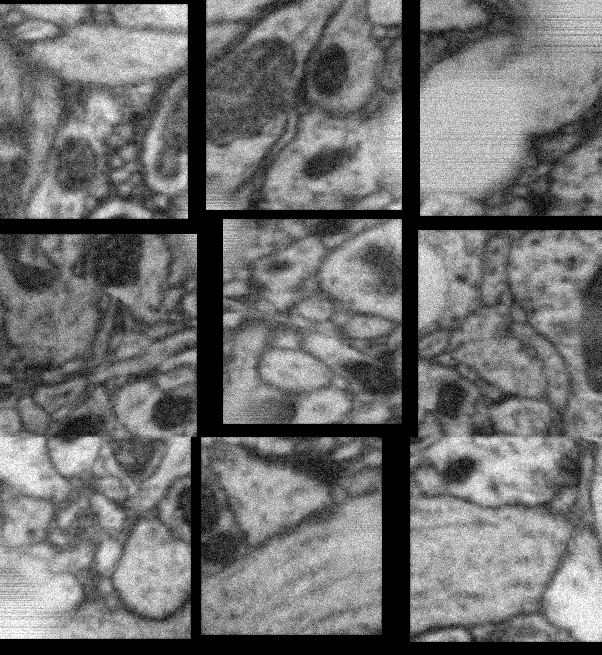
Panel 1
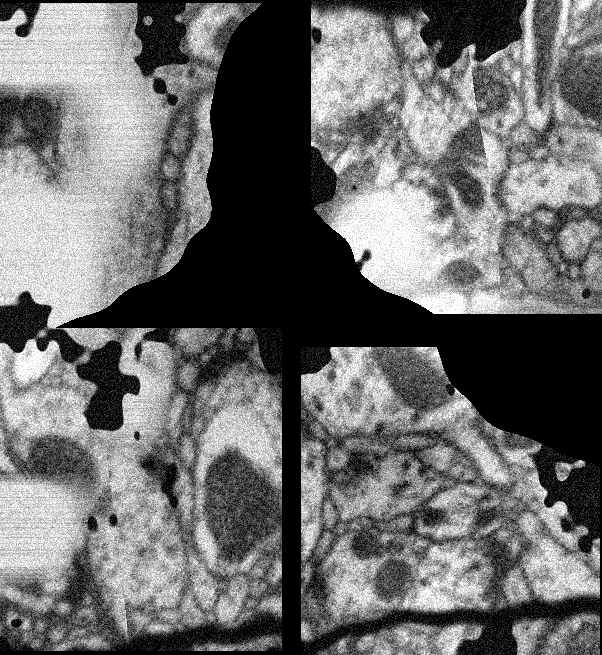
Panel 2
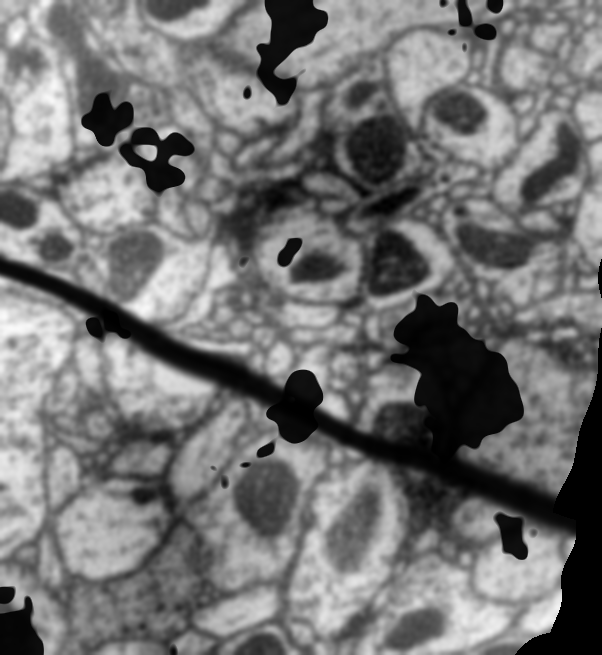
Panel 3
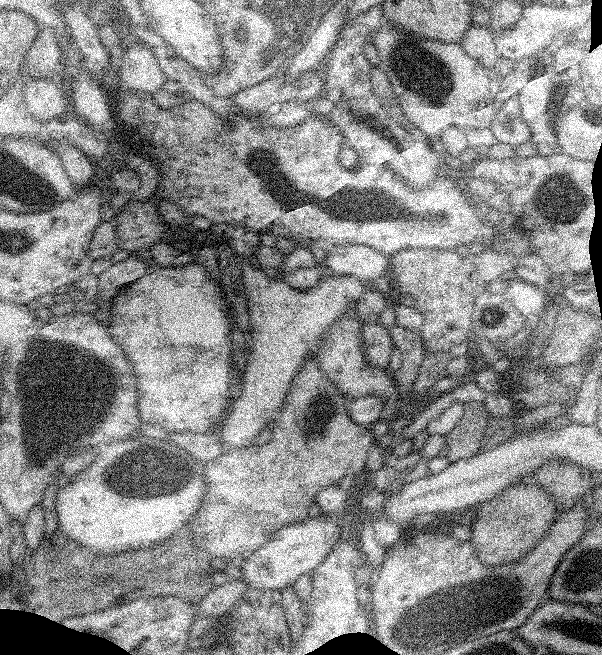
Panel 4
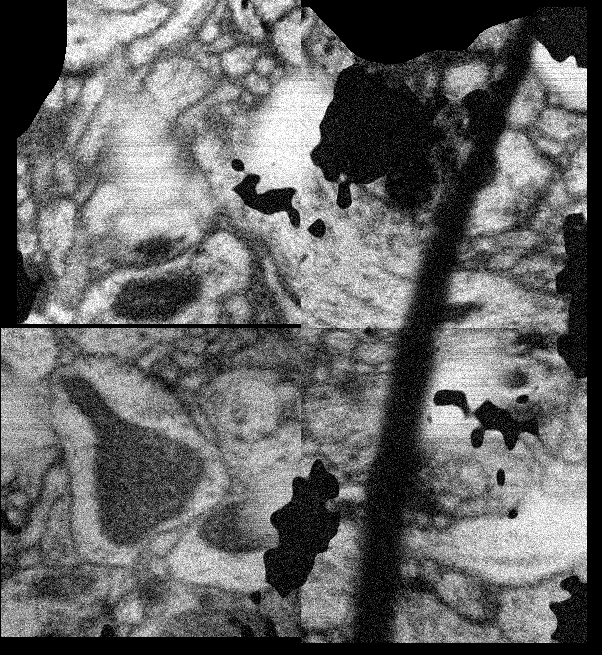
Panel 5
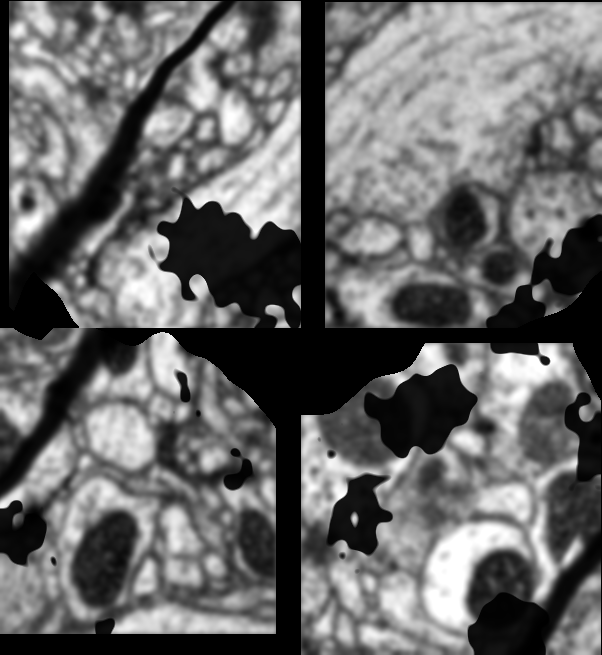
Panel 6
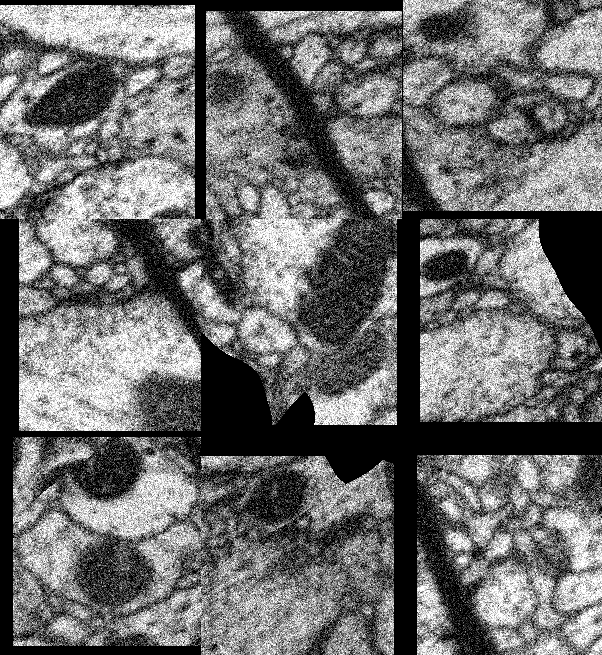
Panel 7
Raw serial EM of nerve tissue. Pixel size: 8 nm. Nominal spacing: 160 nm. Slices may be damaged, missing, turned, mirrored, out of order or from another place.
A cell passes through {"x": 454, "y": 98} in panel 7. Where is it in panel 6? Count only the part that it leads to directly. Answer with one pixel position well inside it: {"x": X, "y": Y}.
{"x": 371, "y": 238}

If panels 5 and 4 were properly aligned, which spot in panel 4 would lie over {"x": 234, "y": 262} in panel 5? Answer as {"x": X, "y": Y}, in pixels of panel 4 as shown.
{"x": 107, "y": 199}

